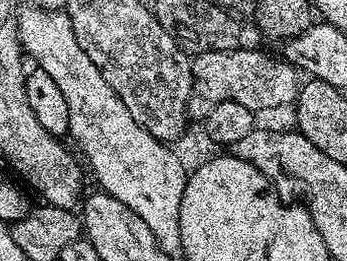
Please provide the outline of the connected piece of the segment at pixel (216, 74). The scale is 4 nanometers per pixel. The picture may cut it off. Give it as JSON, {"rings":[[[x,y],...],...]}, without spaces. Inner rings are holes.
{"rings":[[[246,47],[205,52],[193,57],[194,85],[187,104],[191,121],[205,121],[208,110],[212,110],[212,106],[220,106],[220,102],[240,102],[240,106],[248,106],[251,112],[261,114],[269,108],[282,108],[297,101],[300,87],[298,69],[284,58],[273,60],[266,52]]]}

